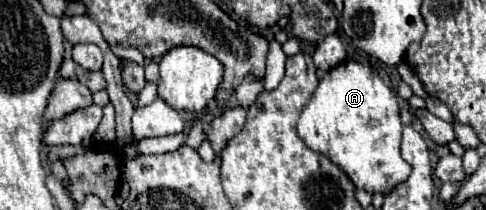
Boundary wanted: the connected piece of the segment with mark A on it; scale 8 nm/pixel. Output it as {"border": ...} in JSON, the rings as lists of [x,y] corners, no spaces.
{"border":[[[353,60],[331,68],[321,78],[319,86],[315,88],[307,108],[301,112],[301,118],[297,122],[299,138],[311,150],[329,156],[335,164],[339,164],[351,176],[357,188],[363,188],[369,194],[375,194],[375,192],[387,194],[387,190],[391,190],[395,184],[407,180],[411,166],[401,158],[401,152],[399,152],[401,130],[403,130],[403,124],[399,118],[397,94],[369,66],[363,66]]]}

